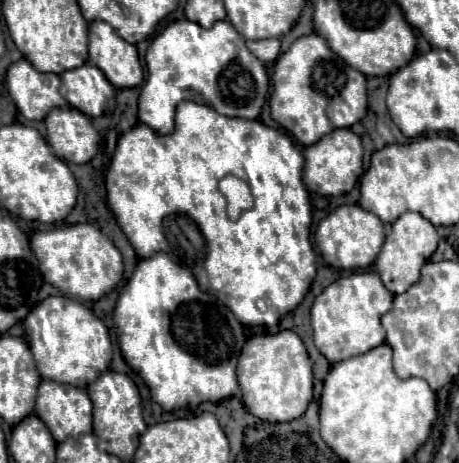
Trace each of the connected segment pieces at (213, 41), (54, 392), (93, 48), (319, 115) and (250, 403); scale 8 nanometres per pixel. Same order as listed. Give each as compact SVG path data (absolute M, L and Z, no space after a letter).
M189 20L169 24L149 44L145 64L149 76L139 96L139 122L159 136L173 132L175 108L183 100L207 104L223 116L257 120L269 90L263 62L249 54L245 38L229 20L215 22L211 28L201 28Z
M43 380L39 384L35 414L49 426L57 442L91 432L91 400L85 390Z
M107 22L89 24L89 62L93 62L115 88L133 88L143 82L137 48L125 42Z
M303 36L295 40L275 64L269 106L271 118L279 122L279 126L291 132L299 144L311 146L325 134L337 128L349 128L365 116L367 78L333 54L321 36Z
M291 330L251 336L237 362L237 378L245 408L265 422L295 420L313 400L313 364L301 338Z

